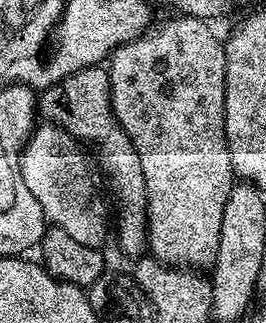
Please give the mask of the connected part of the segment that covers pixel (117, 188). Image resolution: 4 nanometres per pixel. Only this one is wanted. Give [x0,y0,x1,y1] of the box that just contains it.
[40,67,147,258]

